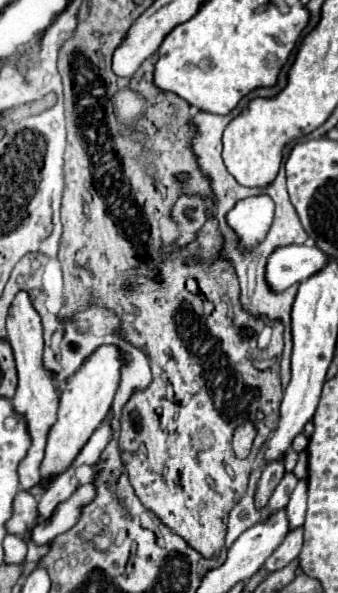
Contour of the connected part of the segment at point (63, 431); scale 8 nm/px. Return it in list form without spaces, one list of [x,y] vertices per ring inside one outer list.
[[[100,346],[82,366],[80,370],[66,382],[60,394],[60,406],[58,406],[58,418],[56,424],[48,432],[48,444],[46,444],[46,456],[40,466],[42,482],[46,488],[54,482],[56,476],[60,476],[72,462],[76,460],[76,454],[84,448],[84,442],[94,434],[94,430],[104,422],[108,416],[114,392],[118,388],[120,378],[120,354],[116,346]]]

